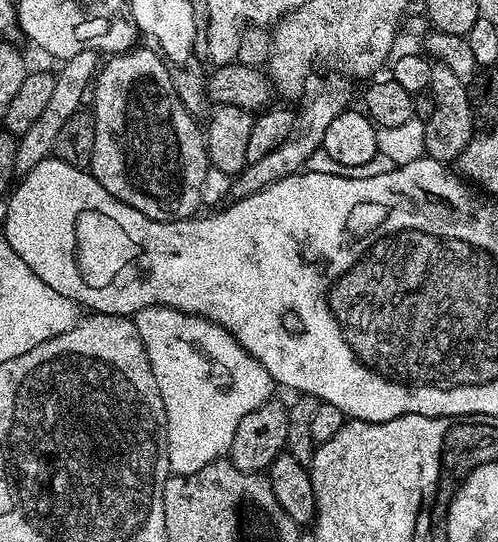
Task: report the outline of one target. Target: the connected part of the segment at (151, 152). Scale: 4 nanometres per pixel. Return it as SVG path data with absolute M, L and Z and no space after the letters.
M133 48L126 50L122 54L111 55L107 59L108 62L99 67L98 77L94 82L94 94L96 90L96 99L90 105L90 113L94 120L94 152L92 153L92 165L90 173L92 177L98 180L98 184L102 184L102 188L106 188L106 192L110 192L110 196L114 196L120 202L130 204L130 208L138 208L138 212L142 212L142 216L146 216L149 220L162 220L163 222L177 222L179 218L191 218L197 213L196 210L202 206L201 194L203 192L203 180L210 167L208 161L207 148L205 146L205 135L202 133L201 127L196 127L197 119L183 106L182 100L179 99L178 92L175 91L174 84L171 80L171 74L168 71L168 65L163 57L155 49L140 50L141 48Z

